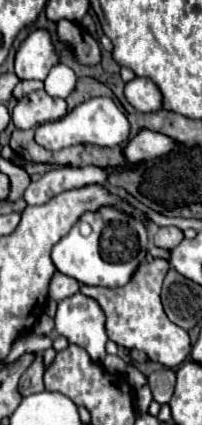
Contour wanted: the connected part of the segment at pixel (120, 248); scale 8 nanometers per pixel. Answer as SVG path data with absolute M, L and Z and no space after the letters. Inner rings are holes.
M100 206L94 212L84 212L70 232L60 238L52 248L52 262L58 272L76 278L80 284L120 288L130 282L138 266L146 260L146 238L148 230L140 218L116 206Z

